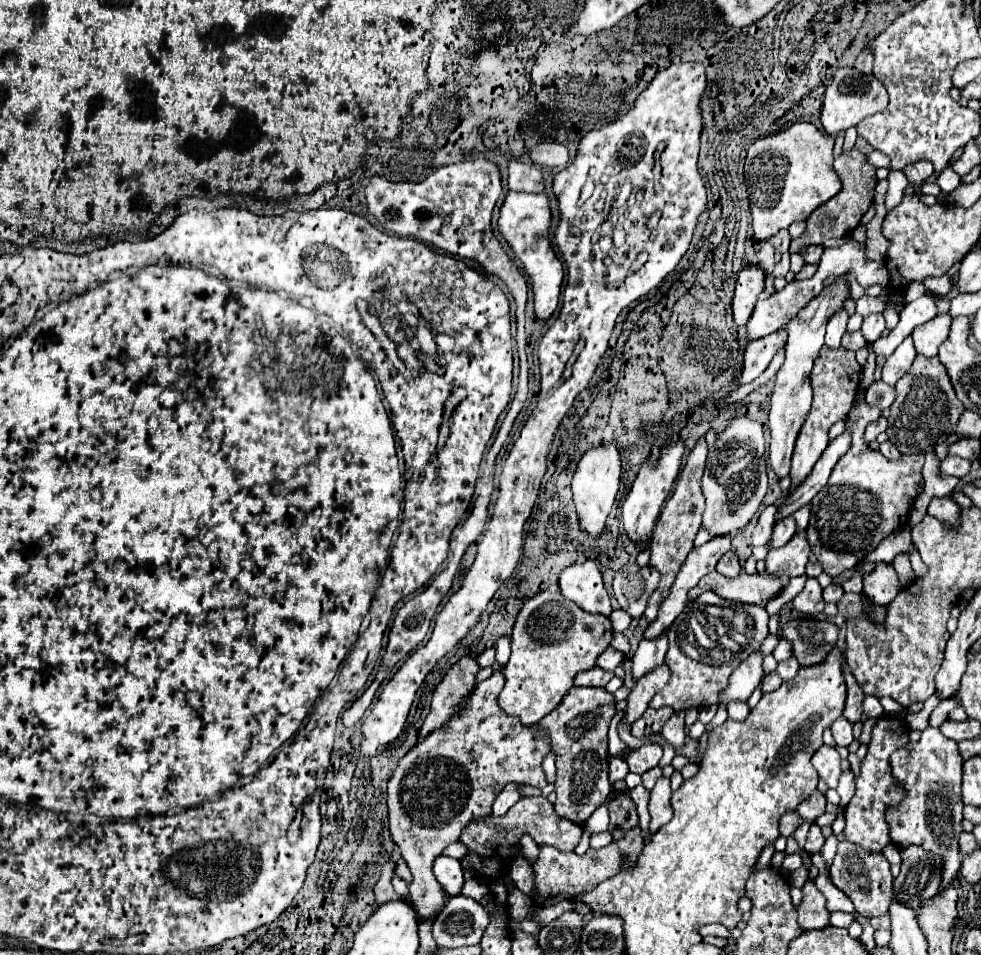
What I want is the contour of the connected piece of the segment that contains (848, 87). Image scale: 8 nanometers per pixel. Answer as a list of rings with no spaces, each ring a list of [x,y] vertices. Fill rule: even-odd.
[[[853,67],[837,69],[833,81],[827,85],[827,91],[825,91],[823,109],[821,109],[821,125],[829,135],[835,137],[839,131],[847,131],[849,127],[855,127],[857,123],[861,123],[865,117],[877,111],[883,111],[887,107],[887,99],[889,99],[887,89],[877,77],[861,75]]]

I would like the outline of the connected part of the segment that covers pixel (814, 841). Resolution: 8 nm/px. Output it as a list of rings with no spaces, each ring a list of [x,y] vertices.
[[[812,824],[811,829],[809,829],[806,844],[804,847],[805,851],[809,853],[820,852],[824,843],[825,837],[823,836],[821,829],[819,829],[816,824]]]

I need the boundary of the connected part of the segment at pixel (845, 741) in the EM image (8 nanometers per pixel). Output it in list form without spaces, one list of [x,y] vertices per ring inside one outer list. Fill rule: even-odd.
[[[839,717],[831,725],[831,731],[833,731],[833,739],[837,747],[847,747],[853,741],[853,723],[849,723],[845,717]]]

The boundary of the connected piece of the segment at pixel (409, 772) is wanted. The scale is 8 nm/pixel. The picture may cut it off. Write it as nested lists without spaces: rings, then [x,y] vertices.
[[[499,671],[489,679],[485,679],[481,685],[475,685],[467,701],[457,709],[457,713],[443,727],[429,733],[413,749],[409,749],[409,753],[399,759],[399,765],[389,777],[387,807],[391,809],[391,837],[399,847],[403,861],[411,869],[413,881],[409,885],[409,903],[413,905],[419,921],[433,919],[433,915],[437,917],[445,907],[445,895],[433,875],[435,857],[439,857],[439,853],[447,845],[459,839],[461,831],[467,827],[469,821],[477,817],[487,817],[491,813],[493,805],[491,801],[501,793],[501,789],[507,783],[533,785],[533,787],[547,785],[541,763],[545,755],[551,751],[549,737],[545,731],[535,731],[523,725],[517,717],[509,717],[505,715],[505,711],[501,711],[497,695],[501,691],[503,681],[505,681],[503,673]]]

